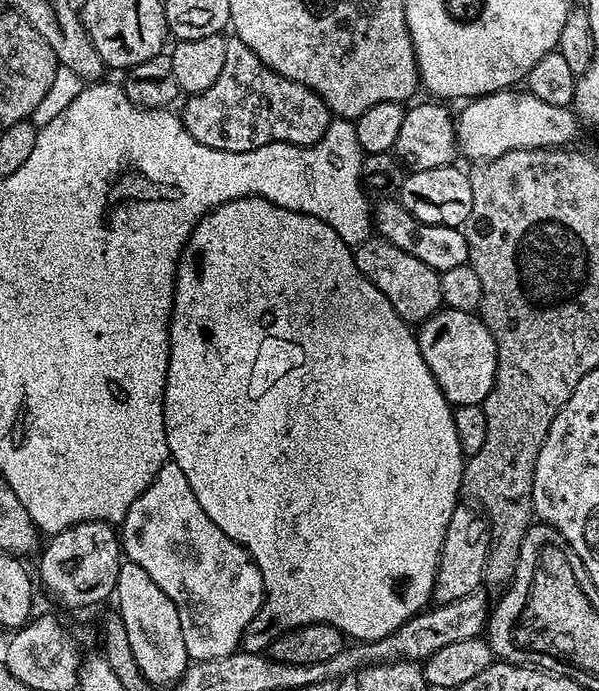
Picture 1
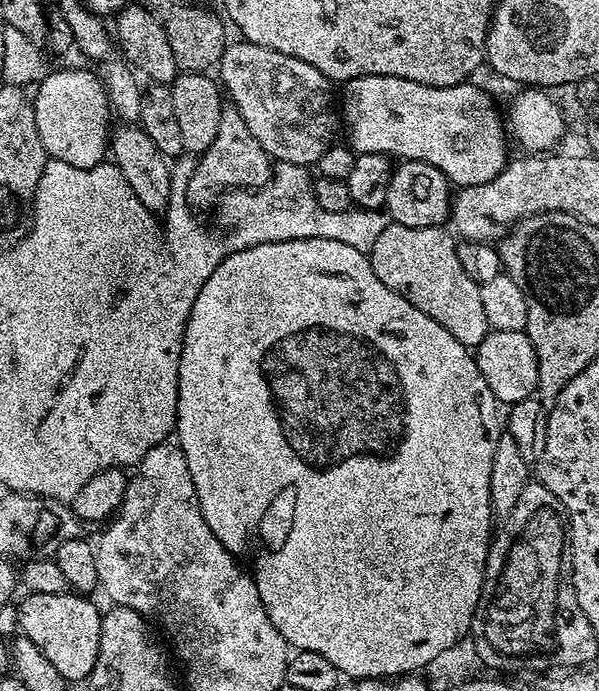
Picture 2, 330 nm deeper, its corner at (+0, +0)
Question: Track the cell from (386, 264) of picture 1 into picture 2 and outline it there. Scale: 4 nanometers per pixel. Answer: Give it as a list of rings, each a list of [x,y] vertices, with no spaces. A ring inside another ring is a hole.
[[[389,222],[386,230],[378,234],[378,242],[374,242],[367,257],[382,286],[390,286],[394,294],[402,294],[410,306],[418,306],[418,310],[434,318],[438,326],[446,326],[462,346],[474,350],[490,329],[482,307],[480,285],[466,274],[466,270],[462,270],[457,243],[457,237],[444,226],[419,228]]]

